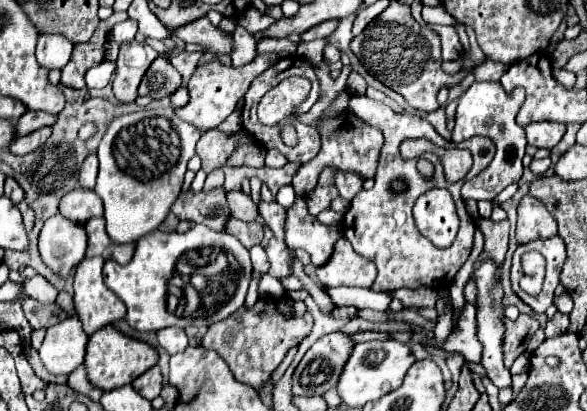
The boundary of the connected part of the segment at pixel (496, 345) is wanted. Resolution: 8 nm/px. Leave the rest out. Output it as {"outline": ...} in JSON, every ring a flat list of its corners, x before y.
{"outline":[[485,261,477,271,477,289,479,289,479,301,477,301,477,329,479,329,479,341,483,343,483,361,481,365,485,367,489,379,497,385,497,389,507,389,511,387,511,373,509,369,505,369,503,365,503,305,501,305,501,297,503,297,503,291,501,291,501,283,495,281,495,271,497,267,491,263,491,261]]}

